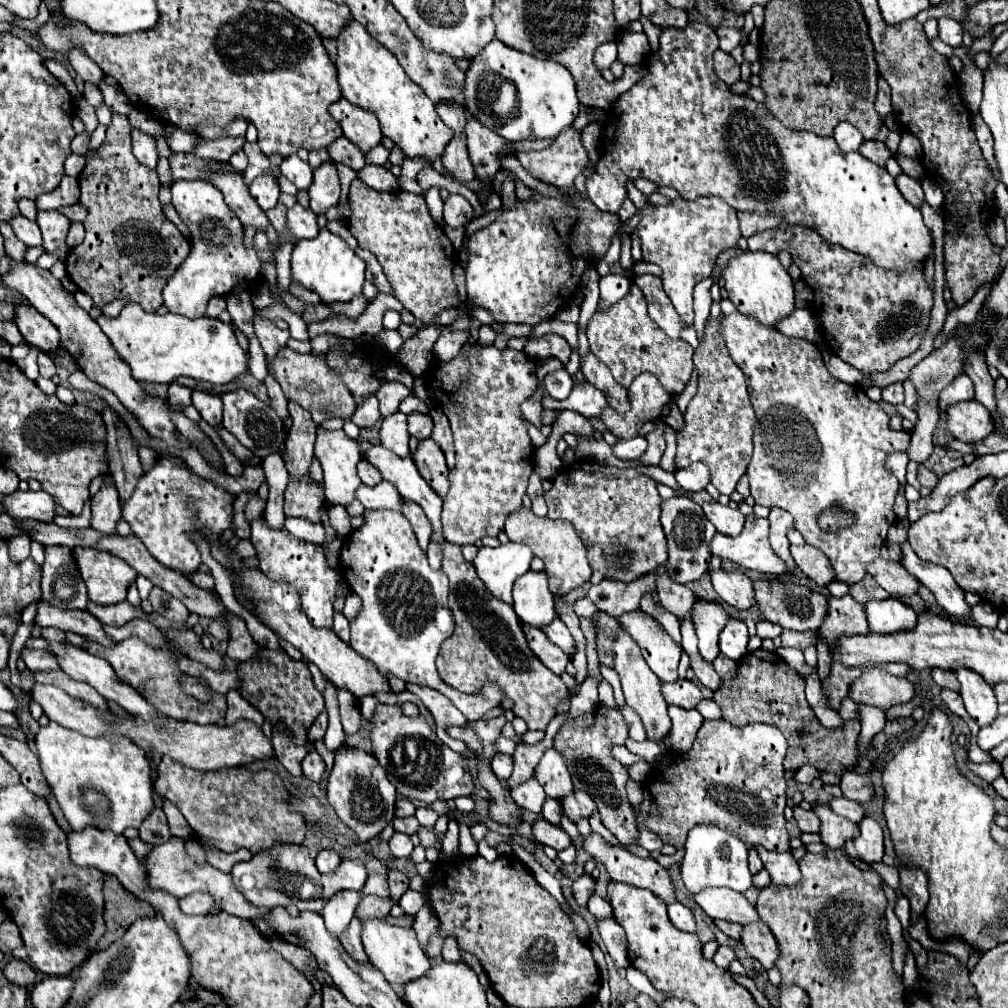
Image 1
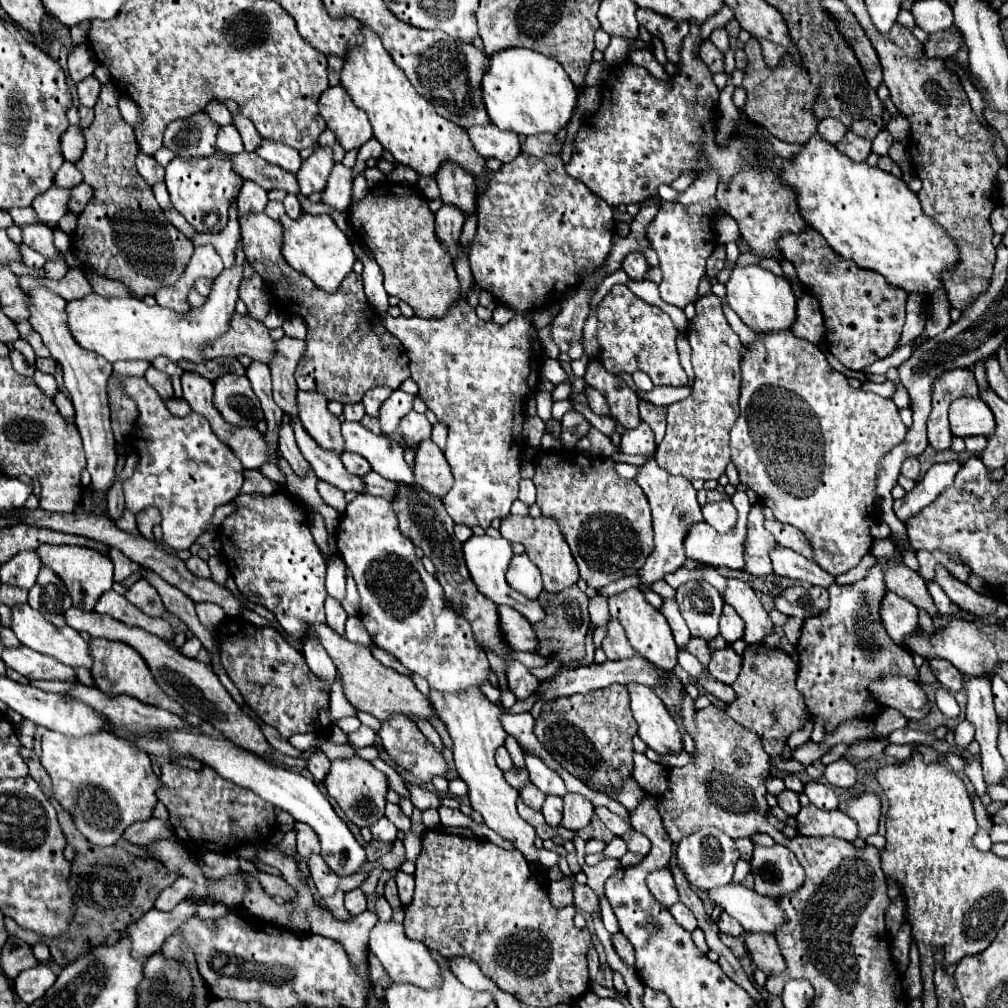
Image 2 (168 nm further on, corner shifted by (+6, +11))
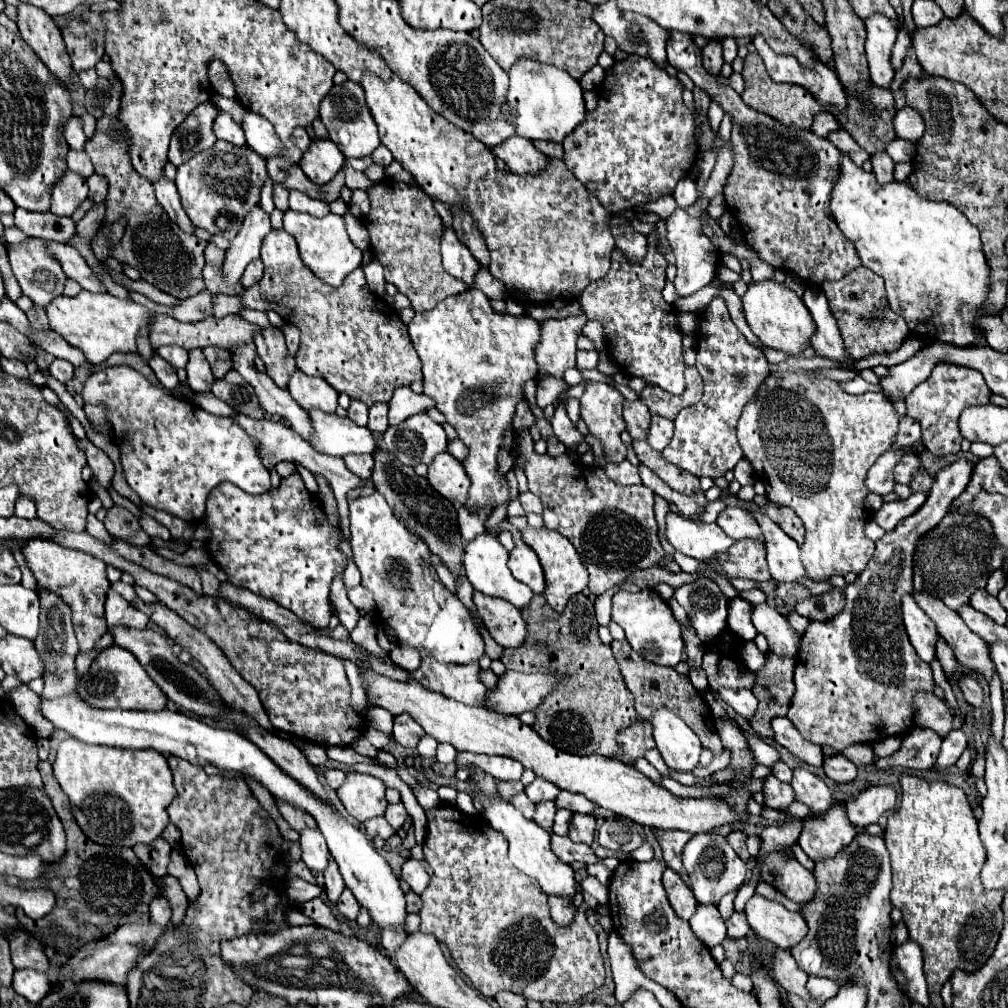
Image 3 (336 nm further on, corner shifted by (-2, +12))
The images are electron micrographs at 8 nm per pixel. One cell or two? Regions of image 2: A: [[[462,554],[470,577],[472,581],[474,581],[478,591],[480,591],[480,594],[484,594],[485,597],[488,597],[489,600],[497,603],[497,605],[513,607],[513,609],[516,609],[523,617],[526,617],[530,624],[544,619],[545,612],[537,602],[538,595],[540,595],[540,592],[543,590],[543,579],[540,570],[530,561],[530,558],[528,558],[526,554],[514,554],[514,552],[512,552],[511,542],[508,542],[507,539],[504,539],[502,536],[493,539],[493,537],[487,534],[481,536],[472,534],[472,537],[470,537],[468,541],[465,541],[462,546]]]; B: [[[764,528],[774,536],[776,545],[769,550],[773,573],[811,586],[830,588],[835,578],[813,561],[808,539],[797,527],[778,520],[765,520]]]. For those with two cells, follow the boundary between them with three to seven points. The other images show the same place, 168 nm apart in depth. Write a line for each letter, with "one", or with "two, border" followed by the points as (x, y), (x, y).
A: two, border (514, 554), (507, 564), (504, 578), (515, 590), (522, 592), (528, 598), (536, 600)
B: two, border (776, 544), (791, 548), (812, 560)

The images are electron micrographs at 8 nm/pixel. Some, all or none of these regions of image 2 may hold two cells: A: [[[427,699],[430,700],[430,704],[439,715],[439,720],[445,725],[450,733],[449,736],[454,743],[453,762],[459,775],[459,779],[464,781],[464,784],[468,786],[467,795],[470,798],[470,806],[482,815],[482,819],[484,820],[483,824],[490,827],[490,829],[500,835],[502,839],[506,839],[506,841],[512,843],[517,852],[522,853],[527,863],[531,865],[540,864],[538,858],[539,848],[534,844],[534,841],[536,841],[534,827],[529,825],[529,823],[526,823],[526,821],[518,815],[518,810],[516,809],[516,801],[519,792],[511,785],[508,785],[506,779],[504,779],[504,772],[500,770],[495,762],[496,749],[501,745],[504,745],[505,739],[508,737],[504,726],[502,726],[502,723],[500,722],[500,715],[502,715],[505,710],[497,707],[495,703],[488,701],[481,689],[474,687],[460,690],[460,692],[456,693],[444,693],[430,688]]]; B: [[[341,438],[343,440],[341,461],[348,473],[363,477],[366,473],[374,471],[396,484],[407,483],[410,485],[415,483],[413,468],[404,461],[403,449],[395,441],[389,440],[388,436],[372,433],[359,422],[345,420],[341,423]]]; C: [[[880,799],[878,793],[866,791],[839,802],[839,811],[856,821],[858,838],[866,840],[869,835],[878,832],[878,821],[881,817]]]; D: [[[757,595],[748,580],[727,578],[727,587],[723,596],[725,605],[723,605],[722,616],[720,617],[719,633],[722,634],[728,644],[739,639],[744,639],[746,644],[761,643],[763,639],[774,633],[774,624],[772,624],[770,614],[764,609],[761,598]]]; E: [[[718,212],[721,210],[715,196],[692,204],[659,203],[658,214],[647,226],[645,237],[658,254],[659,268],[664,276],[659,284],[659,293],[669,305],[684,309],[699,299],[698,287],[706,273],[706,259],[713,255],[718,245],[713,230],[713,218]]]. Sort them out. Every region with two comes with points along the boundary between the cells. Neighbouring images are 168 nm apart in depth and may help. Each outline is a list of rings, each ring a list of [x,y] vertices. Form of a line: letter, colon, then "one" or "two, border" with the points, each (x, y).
A: one
B: two, border (343, 452), (356, 452), (368, 463), (371, 470)
C: one
D: two, border (725, 603), (727, 602), (743, 621), (743, 638)
E: one

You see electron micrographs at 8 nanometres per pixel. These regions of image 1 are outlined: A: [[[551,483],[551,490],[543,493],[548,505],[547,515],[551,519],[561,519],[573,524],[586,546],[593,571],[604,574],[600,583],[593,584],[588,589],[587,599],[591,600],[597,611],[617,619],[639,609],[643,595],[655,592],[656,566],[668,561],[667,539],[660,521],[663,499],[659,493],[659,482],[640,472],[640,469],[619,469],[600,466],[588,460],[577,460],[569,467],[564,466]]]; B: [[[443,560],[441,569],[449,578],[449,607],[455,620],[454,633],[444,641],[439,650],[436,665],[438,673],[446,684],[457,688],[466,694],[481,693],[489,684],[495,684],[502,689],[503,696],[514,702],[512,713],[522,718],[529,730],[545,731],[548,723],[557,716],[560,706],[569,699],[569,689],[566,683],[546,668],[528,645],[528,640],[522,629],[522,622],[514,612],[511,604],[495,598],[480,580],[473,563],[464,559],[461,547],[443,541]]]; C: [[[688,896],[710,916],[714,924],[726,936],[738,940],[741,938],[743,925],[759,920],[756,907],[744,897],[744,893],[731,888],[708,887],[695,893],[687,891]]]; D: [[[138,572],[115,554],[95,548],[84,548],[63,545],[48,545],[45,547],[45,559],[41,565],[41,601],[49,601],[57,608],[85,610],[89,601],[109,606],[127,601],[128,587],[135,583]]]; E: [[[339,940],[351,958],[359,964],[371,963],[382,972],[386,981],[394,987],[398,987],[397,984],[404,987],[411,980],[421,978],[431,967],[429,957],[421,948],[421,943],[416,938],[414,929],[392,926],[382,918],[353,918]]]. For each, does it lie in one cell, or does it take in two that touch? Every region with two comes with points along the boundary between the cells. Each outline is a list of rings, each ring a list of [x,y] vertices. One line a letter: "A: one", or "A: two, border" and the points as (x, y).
A: two, border (653, 571), (649, 571), (639, 578), (628, 582), (604, 578)
B: one
C: two, border (713, 920), (716, 918), (725, 919), (742, 925)
D: two, border (73, 549), (73, 557), (85, 583), (89, 600)
E: two, border (359, 919), (361, 944), (369, 962)

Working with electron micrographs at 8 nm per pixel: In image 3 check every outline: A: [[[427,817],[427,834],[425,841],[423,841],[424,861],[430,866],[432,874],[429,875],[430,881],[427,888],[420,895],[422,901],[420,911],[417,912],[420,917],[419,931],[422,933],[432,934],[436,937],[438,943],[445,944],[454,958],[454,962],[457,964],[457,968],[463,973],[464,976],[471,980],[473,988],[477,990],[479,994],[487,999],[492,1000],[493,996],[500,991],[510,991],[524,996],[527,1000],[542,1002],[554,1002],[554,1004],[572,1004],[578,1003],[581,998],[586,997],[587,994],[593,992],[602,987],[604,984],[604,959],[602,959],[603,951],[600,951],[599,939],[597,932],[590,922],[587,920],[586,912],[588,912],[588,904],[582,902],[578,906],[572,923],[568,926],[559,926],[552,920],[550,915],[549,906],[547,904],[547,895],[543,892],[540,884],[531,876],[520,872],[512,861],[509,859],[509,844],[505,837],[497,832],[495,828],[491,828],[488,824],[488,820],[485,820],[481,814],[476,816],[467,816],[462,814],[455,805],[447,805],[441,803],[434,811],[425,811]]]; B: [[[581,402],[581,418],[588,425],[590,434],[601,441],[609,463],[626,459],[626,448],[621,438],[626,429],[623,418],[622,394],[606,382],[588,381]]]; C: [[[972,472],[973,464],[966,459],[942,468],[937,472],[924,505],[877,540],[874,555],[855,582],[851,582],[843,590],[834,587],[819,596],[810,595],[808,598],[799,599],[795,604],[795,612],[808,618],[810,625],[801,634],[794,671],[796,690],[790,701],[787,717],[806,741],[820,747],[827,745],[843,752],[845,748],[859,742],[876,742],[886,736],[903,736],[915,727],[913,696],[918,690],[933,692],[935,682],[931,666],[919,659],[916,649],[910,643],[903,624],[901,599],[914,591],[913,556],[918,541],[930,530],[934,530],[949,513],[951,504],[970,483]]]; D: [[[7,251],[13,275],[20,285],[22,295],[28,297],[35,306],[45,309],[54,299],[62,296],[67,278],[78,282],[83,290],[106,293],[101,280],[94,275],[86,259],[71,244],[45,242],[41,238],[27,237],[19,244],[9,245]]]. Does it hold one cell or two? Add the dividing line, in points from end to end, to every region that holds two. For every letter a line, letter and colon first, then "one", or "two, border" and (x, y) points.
A: one
B: one
C: two, border (843, 590), (844, 605), (836, 615), (825, 620), (813, 619), (810, 621)
D: two, border (46, 242), (44, 245), (46, 250), (59, 264), (67, 277)

